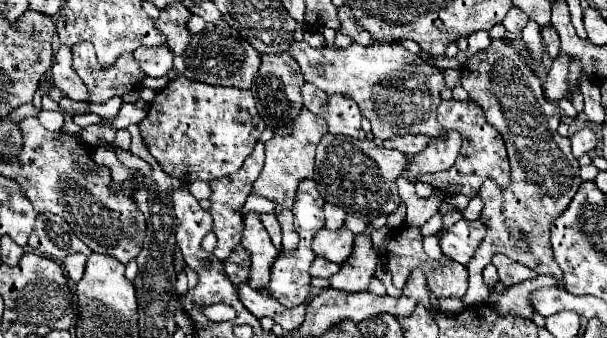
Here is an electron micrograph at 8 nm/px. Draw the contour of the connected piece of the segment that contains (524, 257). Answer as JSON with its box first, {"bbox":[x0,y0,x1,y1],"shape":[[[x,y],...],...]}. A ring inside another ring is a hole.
{"bbox":[461,40,583,306],"shape":[[[491,40],[489,48],[479,50],[471,58],[467,58],[467,62],[461,68],[461,78],[463,78],[461,86],[469,92],[471,100],[483,108],[485,120],[491,122],[491,126],[503,136],[507,154],[509,154],[509,162],[511,162],[511,184],[507,188],[499,186],[497,182],[485,180],[479,190],[479,196],[485,204],[479,220],[487,226],[487,238],[475,252],[475,258],[471,258],[471,262],[467,264],[469,288],[461,300],[465,306],[487,302],[487,284],[483,282],[481,272],[491,262],[493,254],[497,254],[497,252],[501,252],[509,258],[515,258],[517,262],[523,262],[525,266],[531,266],[537,274],[557,278],[557,288],[563,288],[565,280],[563,280],[563,272],[559,270],[559,264],[555,262],[555,256],[551,250],[549,226],[569,206],[571,198],[575,196],[575,192],[579,190],[579,184],[583,180],[579,178],[579,162],[571,154],[569,138],[563,138],[557,134],[557,126],[561,122],[561,108],[545,98],[543,84],[541,84],[539,76],[533,72],[533,68],[527,64],[527,58],[511,42],[505,42],[505,40]],[[521,242],[529,244],[529,252],[521,250]]]}

